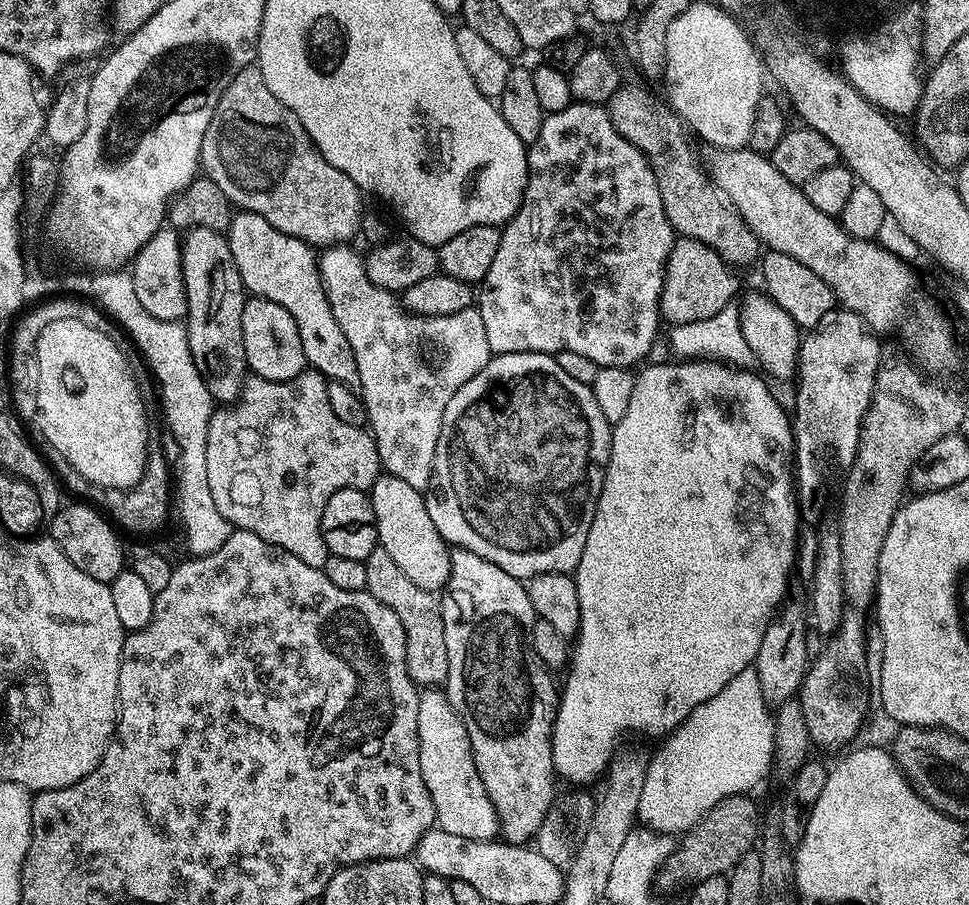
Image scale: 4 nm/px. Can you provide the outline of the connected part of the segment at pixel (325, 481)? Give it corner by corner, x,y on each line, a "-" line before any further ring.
305,370
302,374
298,374
298,378
286,382
270,382
261,376
249,375
245,379
244,391
240,393
240,399
231,406
217,407
210,418
210,430
206,438
206,479
210,481
210,494
214,497
214,506
218,506
218,514
222,514
222,518
226,518
226,522
230,522
233,529
258,534
258,538
294,554
294,558
302,558
306,566
323,568
326,558
330,555
320,529
322,510
326,510
326,502
330,502
330,498
334,498
338,490
371,486
381,474
380,455
371,431
358,426
349,426
334,414
334,409
330,406
328,381
322,373
315,370

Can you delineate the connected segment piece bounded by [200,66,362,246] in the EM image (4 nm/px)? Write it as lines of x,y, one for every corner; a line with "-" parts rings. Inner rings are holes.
259,66
243,68
226,86
202,138
200,168
237,209
262,214
274,230
310,245
348,244
361,231
360,187
322,158
302,122
274,98

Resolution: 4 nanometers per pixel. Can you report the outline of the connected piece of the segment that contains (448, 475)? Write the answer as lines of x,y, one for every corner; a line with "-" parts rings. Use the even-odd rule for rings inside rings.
502,352
493,355
488,364
482,366
482,370
478,370
478,374
470,378
470,382
463,384
454,398
450,398
450,406
446,406
446,414
442,414
442,434
438,438
438,450
434,454
432,483
424,497
430,518
434,526
438,526
438,534
442,534
444,541
453,549
470,550
470,554
478,554
478,558
494,562
498,570
506,570
506,574
521,582
527,582
538,574
575,573
586,546
586,534
590,534
590,522
594,522
598,494
602,494
602,482
606,466
610,462
612,430
613,425
609,424
606,414
602,414
591,387
565,374
562,366
558,366
555,355
547,352

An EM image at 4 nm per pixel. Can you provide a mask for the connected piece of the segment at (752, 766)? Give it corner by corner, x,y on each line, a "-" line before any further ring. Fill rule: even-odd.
755,667
742,670
742,674
738,674
738,678
730,678
728,685
722,690
718,690
718,694
714,694
714,698
710,698
706,702
702,702
702,706
695,708
690,715
682,721
671,736
663,741
664,746
657,752
656,757
653,755
648,762
648,773
646,774
646,782
642,786
642,798
640,799
639,823
645,828
653,828
656,832
665,834
683,834
688,829
694,827
700,819
708,815
708,812
714,806
718,806
726,798
731,796
743,796
751,793
755,784
760,784
764,780
767,772
771,773
774,768
774,757
776,754
776,721
774,712
770,705
762,698
762,685
758,682
758,674

